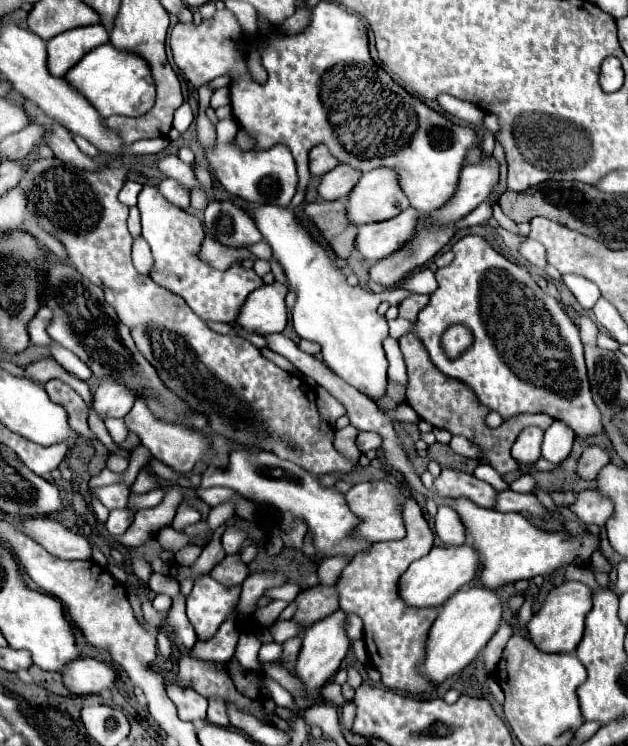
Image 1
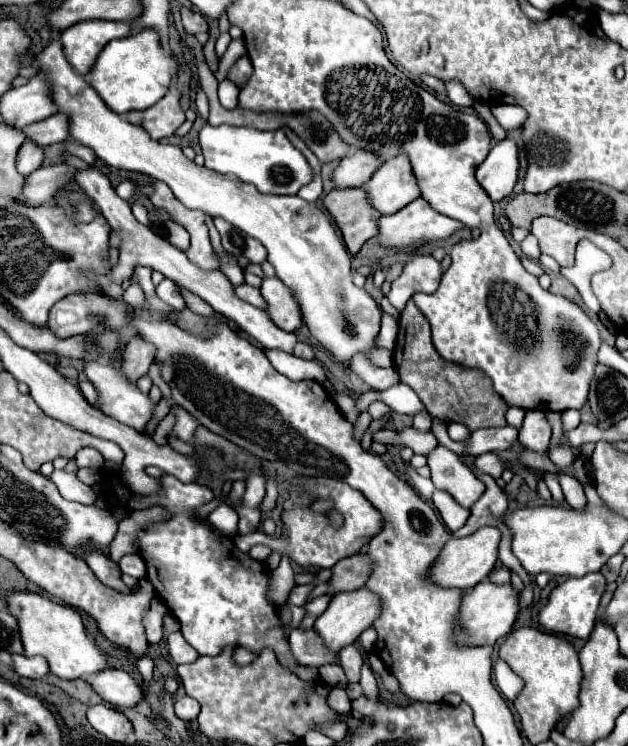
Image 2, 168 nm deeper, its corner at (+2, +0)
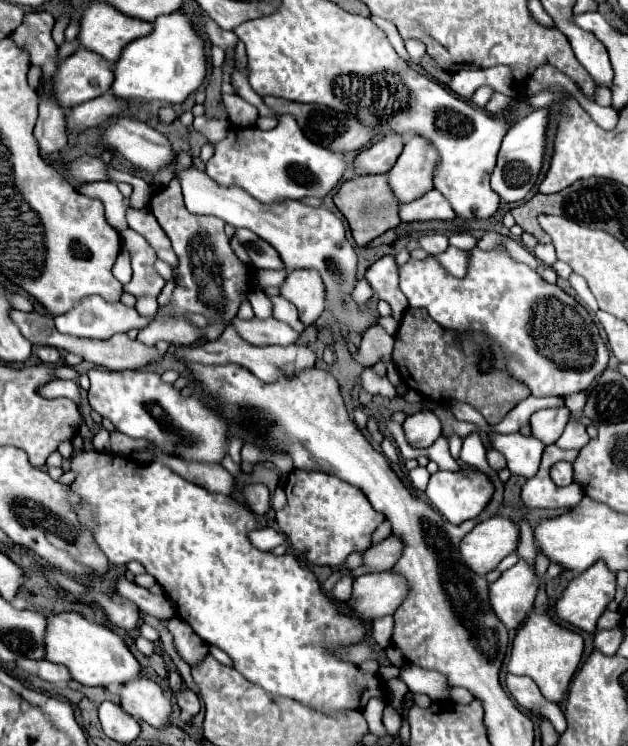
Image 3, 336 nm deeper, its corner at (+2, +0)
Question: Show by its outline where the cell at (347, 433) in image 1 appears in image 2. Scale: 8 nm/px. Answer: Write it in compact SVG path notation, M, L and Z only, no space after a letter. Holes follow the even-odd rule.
M362 412L360 418L354 422L354 440L358 440L358 442L362 440L362 436L364 436L364 432L368 430L370 422L372 422L370 414L368 414L368 412Z

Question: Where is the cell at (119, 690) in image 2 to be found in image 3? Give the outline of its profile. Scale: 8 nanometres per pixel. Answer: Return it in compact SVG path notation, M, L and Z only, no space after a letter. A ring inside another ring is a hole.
M138 678L124 684L120 690L120 704L128 714L158 730L164 730L170 724L168 720L172 714L172 704L164 696L164 690L152 680Z

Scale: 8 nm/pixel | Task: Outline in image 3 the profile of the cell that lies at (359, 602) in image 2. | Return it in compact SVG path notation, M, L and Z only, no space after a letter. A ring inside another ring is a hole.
M394 570L364 574L356 578L354 596L348 604L360 618L372 622L378 616L394 614L408 590L410 586L406 586L406 580L394 574Z

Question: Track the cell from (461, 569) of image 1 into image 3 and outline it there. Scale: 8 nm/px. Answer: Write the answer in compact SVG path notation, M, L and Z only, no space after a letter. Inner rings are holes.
M492 516L474 526L462 540L460 554L472 572L488 574L518 548L518 540L520 532L516 522L506 516Z

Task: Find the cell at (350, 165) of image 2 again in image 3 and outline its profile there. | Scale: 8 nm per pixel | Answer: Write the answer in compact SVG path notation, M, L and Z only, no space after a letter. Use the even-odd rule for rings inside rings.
M388 134L374 142L372 146L364 148L356 158L356 174L384 174L388 172L398 154L402 154L404 140L400 134Z

